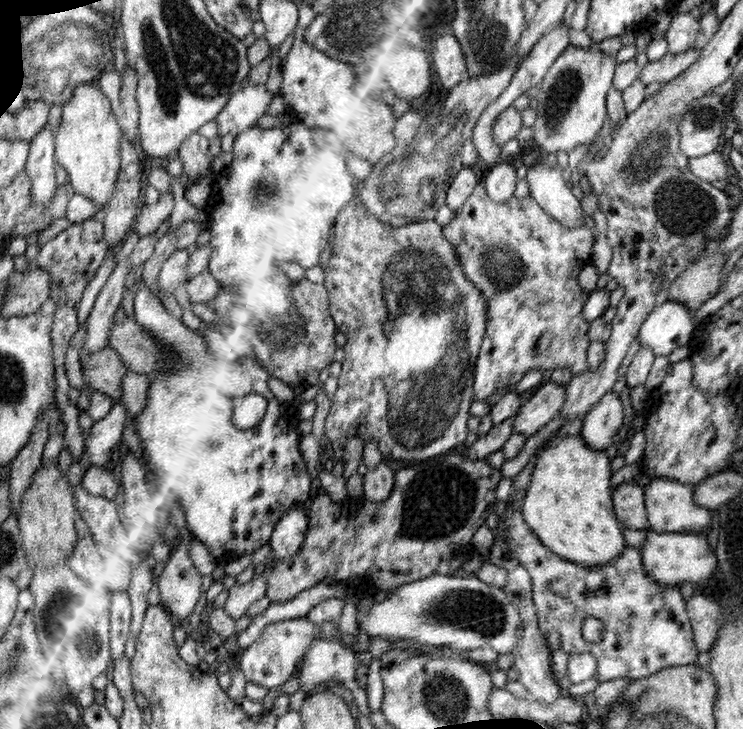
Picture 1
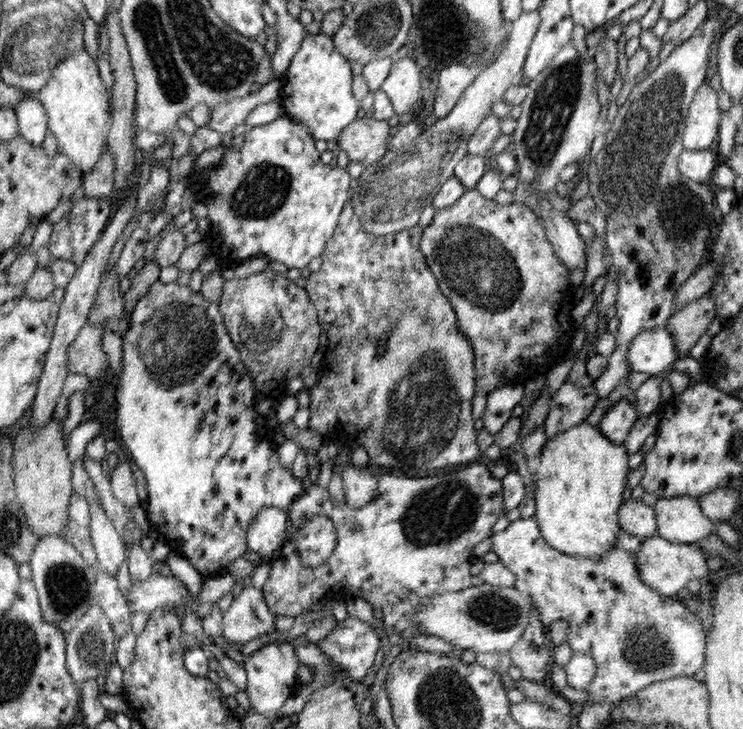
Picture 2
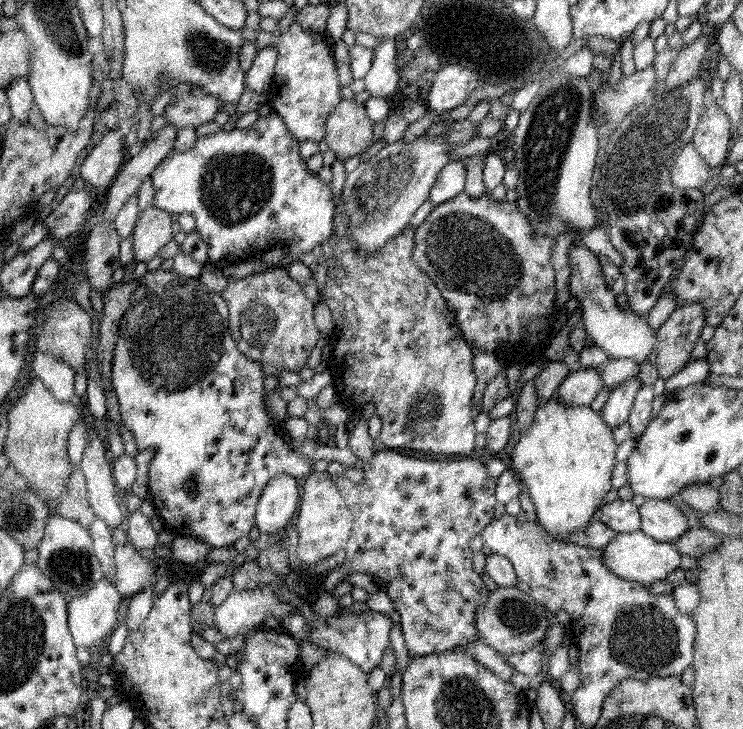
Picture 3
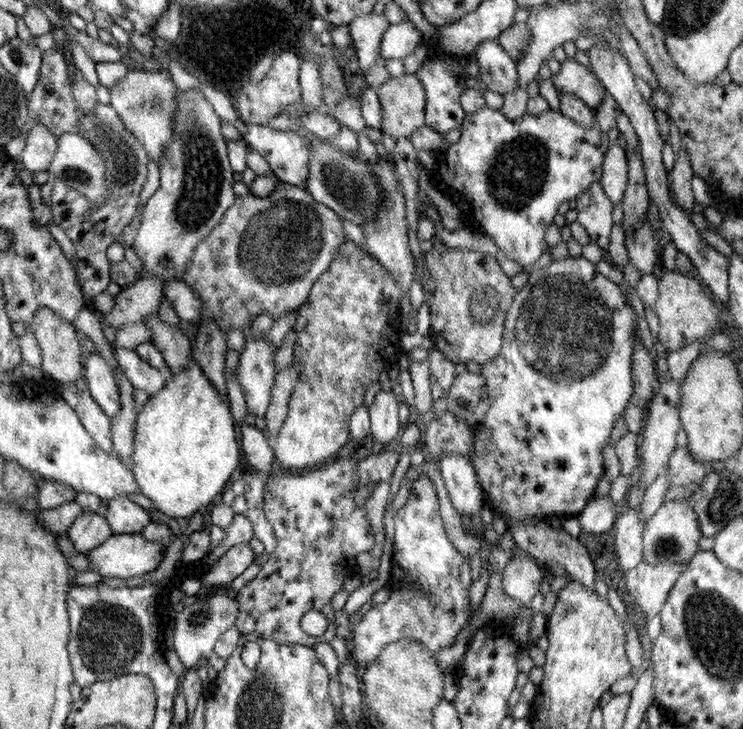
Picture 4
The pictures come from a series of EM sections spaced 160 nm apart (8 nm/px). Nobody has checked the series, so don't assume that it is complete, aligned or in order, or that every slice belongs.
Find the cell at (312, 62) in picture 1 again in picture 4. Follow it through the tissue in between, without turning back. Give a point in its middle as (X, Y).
(458, 40)

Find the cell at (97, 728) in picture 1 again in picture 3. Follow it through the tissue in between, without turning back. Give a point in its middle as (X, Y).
(117, 722)

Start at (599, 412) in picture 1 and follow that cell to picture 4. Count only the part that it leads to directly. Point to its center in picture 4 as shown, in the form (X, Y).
(101, 386)

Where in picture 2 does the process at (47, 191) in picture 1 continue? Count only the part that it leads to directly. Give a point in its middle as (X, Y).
(32, 120)

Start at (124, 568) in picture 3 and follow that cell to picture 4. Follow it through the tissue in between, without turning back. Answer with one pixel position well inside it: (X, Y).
(628, 529)

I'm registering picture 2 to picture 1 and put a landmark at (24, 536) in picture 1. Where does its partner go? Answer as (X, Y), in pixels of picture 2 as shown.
(25, 530)

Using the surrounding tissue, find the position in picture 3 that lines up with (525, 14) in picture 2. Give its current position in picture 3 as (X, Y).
(525, 19)

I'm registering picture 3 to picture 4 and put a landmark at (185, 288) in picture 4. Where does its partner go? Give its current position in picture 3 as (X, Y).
(558, 297)

